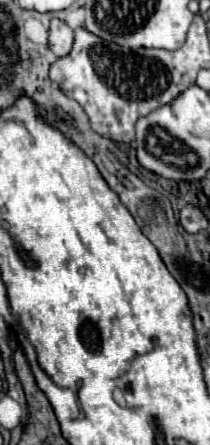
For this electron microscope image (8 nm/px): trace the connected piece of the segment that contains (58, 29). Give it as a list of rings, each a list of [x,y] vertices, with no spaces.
[[[52,18],[52,20],[50,20],[50,42],[48,42],[50,50],[52,50],[58,58],[62,58],[62,56],[66,56],[66,54],[70,52],[72,42],[74,42],[74,32],[72,32],[72,28],[70,28],[64,20]]]

